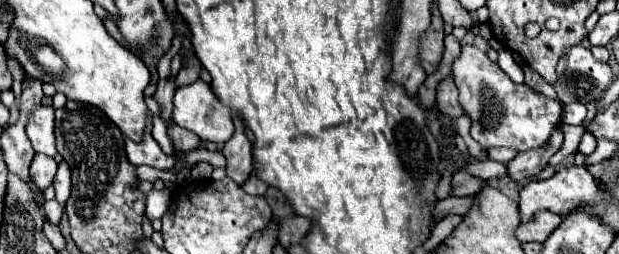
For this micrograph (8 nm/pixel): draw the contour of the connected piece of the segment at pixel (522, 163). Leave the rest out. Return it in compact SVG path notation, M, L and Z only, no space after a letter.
M558 127L558 131L554 131L554 135L550 137L550 141L546 143L546 147L542 147L542 151L526 151L526 153L518 153L508 165L508 177L512 181L522 181L528 179L532 175L538 175L548 159L562 147L562 129Z

